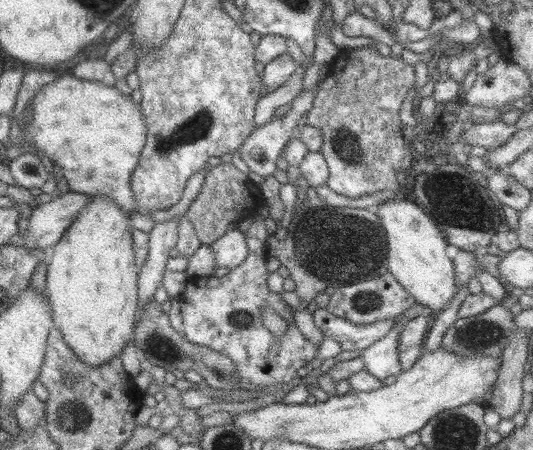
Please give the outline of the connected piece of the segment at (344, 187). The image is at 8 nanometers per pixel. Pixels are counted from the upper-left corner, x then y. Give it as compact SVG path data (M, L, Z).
M358 47L358 49L342 48L338 56L329 64L329 71L322 87L314 98L308 112L308 125L322 133L320 153L324 155L329 167L326 184L350 199L370 195L376 191L390 189L398 196L404 191L397 180L397 172L406 173L415 158L413 145L404 140L400 121L400 107L406 95L415 85L414 67L402 59L382 56L376 47Z

